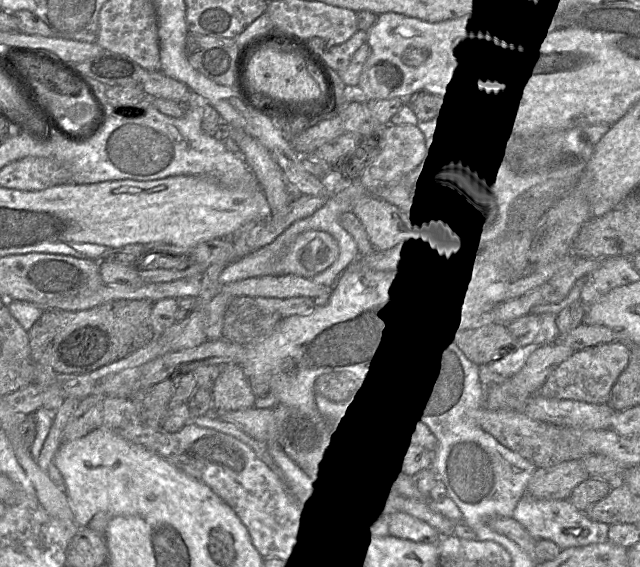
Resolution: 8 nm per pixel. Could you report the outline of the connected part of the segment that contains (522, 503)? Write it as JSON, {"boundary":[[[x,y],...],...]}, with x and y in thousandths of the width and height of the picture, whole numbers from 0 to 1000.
{"boundary":[[[820,869],[805,892],[800,914],[813,922],[836,952],[861,954],[877,970],[950,954],[952,926],[925,919],[914,905],[903,901],[888,880],[842,882]]]}

